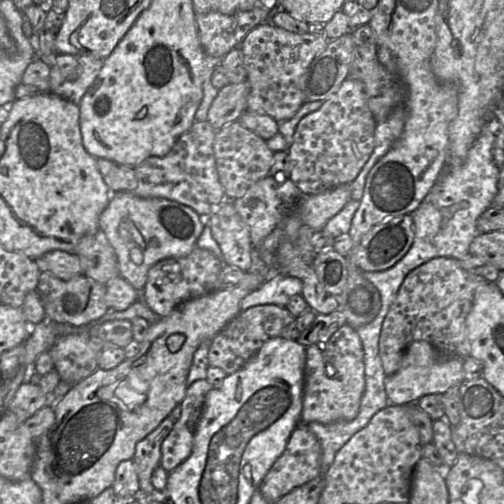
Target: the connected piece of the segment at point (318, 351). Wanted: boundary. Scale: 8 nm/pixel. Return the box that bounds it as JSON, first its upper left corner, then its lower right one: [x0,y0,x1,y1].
[301,324,365,424]

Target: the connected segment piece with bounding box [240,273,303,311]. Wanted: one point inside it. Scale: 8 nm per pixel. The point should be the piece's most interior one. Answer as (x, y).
(278, 290)

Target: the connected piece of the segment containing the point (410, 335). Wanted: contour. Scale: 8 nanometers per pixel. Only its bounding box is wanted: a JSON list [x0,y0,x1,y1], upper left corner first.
[379,257,487,375]

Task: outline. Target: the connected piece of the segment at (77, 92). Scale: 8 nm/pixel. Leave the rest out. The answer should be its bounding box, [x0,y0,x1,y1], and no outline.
[49,54,106,105]

